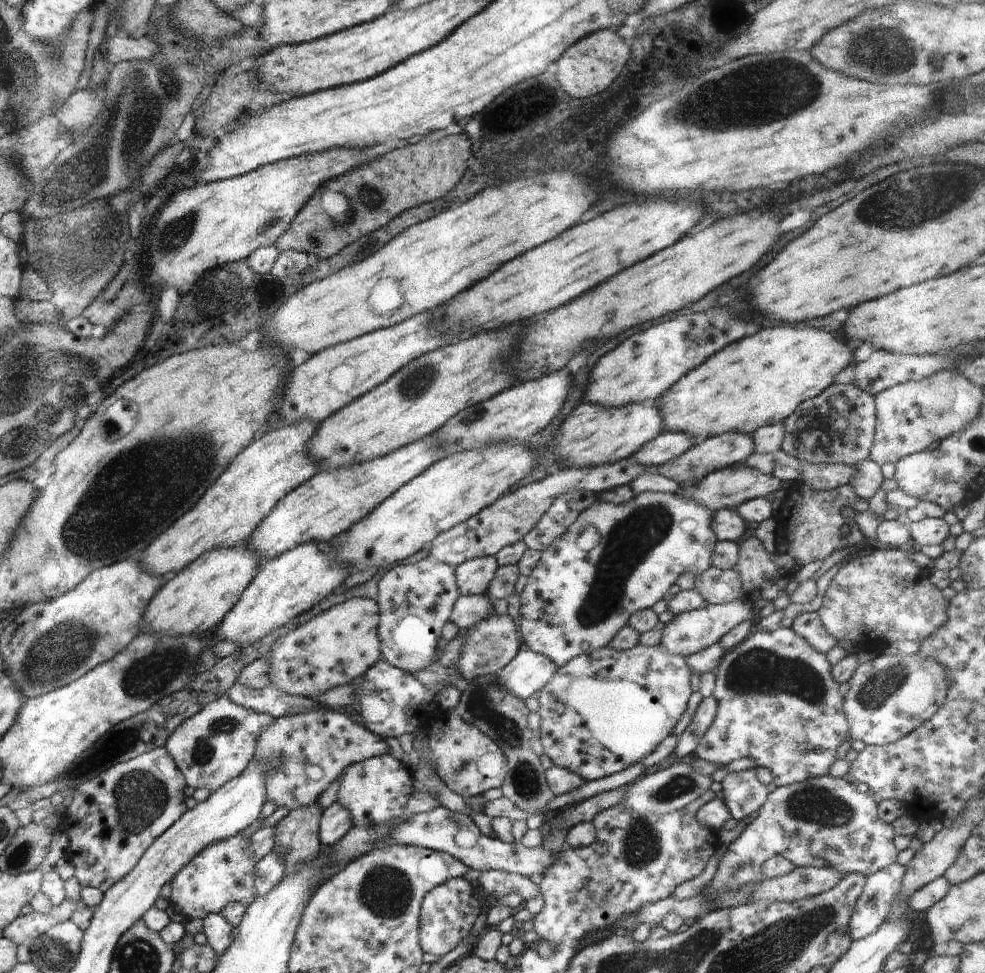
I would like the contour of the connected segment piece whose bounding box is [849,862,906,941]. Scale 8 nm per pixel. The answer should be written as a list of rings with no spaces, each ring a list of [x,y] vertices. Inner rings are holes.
[[[892,863],[867,877],[849,922],[849,935],[855,941],[866,938],[885,922],[896,900],[906,866]]]

